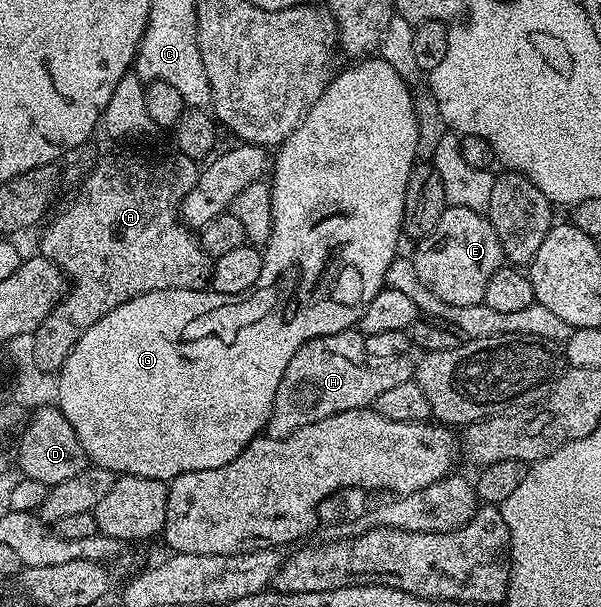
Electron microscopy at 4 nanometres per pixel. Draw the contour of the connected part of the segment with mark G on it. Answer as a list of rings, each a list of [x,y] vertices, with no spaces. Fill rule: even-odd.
[[[364,58],[353,63],[356,65],[349,72],[339,71],[322,98],[310,106],[294,134],[290,134],[290,138],[275,149],[274,167],[270,172],[272,229],[262,252],[262,274],[258,274],[258,282],[249,292],[243,292],[240,296],[223,296],[221,292],[211,290],[147,292],[138,298],[130,298],[130,302],[122,302],[122,306],[110,310],[106,318],[98,318],[98,322],[94,322],[94,326],[78,338],[78,346],[70,350],[66,362],[58,370],[56,404],[66,422],[74,426],[74,434],[78,434],[82,450],[95,467],[105,468],[114,474],[171,482],[183,472],[214,470],[218,466],[226,466],[226,462],[234,462],[234,458],[246,450],[248,443],[267,429],[274,394],[278,390],[278,382],[282,382],[282,374],[286,374],[286,366],[290,366],[290,358],[294,358],[299,348],[314,338],[355,329],[366,306],[370,306],[381,288],[385,287],[390,266],[398,259],[396,247],[402,241],[406,182],[418,160],[416,147],[420,144],[420,124],[416,121],[416,104],[412,101],[412,92],[403,74],[388,60],[372,59],[376,58]]]

